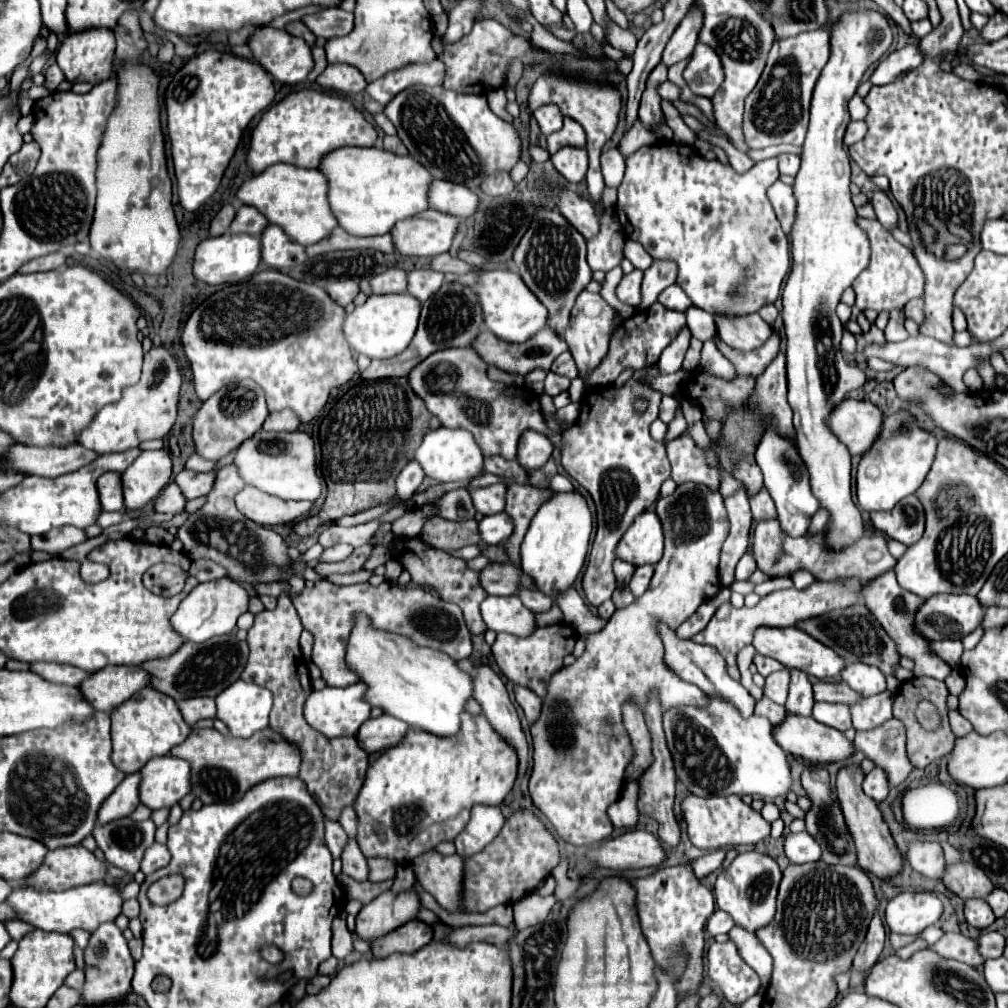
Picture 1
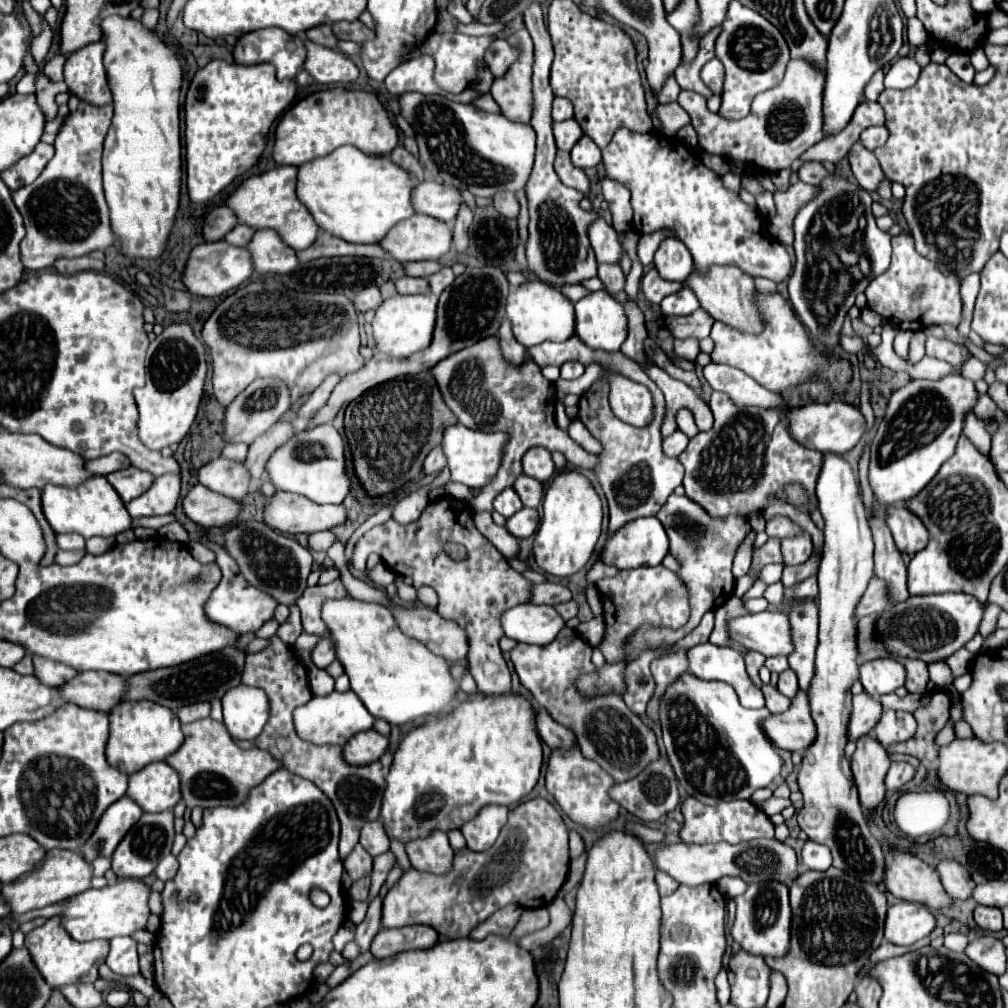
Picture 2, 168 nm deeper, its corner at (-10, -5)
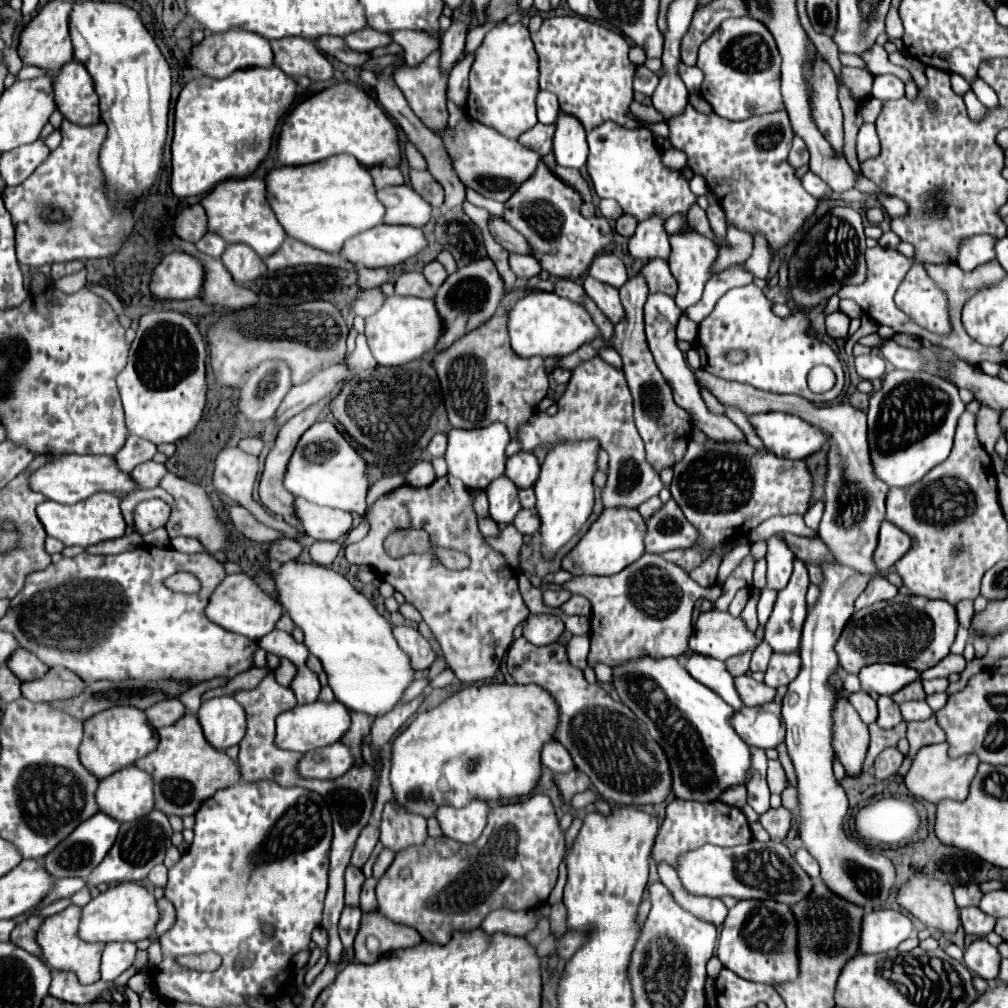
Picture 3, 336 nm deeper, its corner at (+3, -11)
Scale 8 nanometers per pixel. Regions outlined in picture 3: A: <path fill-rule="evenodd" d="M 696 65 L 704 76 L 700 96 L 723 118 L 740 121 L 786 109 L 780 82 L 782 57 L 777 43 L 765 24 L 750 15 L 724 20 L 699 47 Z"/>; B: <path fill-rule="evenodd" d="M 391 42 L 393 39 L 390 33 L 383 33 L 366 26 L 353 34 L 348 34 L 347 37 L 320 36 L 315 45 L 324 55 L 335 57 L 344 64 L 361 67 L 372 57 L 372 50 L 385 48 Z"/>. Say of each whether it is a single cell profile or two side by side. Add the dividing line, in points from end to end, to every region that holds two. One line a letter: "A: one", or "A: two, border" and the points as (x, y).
A: one
B: two, border (344, 37), (344, 41), (353, 50), (368, 51), (370, 53)

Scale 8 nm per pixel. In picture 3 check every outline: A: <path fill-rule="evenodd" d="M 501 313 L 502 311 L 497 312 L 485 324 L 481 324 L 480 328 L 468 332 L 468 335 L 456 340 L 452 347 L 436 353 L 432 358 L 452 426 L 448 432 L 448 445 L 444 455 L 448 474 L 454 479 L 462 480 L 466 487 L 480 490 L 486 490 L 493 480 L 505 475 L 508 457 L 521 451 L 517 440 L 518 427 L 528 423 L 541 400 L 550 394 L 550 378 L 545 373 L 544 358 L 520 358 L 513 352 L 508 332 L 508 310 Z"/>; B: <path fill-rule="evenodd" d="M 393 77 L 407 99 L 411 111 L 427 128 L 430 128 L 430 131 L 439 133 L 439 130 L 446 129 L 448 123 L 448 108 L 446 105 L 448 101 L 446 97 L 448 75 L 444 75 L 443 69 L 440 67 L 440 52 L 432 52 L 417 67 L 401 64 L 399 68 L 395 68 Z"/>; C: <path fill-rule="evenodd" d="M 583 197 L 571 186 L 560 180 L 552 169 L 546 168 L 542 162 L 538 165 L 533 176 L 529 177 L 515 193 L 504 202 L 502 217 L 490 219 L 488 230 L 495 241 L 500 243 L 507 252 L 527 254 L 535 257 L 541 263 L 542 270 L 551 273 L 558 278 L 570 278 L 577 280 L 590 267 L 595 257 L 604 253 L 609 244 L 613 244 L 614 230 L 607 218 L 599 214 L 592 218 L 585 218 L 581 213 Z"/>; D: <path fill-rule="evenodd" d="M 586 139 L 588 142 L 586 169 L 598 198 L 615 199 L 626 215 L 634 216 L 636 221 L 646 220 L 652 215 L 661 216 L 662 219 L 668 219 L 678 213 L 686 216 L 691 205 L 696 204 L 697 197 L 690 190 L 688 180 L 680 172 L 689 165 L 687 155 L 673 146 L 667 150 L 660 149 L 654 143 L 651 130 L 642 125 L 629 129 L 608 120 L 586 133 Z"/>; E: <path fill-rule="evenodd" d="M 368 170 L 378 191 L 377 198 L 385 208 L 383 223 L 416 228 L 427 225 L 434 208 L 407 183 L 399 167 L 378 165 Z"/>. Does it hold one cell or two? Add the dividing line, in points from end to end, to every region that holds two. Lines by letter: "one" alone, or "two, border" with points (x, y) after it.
A: two, border (452, 428), (469, 429), (500, 421), (511, 437), (505, 448), (508, 456)
B: one
C: two, border (501, 219), (506, 221), (526, 239), (532, 249), (532, 255)
D: two, border (663, 150), (660, 155), (661, 162), (665, 166), (679, 171)
E: two, border (406, 183), (388, 185), (378, 191)

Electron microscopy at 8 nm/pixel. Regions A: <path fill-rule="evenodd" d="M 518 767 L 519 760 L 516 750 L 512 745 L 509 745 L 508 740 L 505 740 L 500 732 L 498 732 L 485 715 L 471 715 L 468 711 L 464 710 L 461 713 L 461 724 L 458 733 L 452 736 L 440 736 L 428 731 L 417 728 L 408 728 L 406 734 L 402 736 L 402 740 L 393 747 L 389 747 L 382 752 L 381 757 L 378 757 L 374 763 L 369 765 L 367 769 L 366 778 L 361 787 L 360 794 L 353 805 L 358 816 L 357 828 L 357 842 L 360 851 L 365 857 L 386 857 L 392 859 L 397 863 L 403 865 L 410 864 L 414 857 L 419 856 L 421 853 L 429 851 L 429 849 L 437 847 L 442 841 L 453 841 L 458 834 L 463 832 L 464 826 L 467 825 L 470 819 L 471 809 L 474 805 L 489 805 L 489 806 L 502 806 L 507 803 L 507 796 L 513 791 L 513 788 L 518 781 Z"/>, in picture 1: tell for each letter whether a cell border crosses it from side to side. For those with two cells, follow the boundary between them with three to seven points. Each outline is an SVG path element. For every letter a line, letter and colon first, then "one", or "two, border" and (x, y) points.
A: one

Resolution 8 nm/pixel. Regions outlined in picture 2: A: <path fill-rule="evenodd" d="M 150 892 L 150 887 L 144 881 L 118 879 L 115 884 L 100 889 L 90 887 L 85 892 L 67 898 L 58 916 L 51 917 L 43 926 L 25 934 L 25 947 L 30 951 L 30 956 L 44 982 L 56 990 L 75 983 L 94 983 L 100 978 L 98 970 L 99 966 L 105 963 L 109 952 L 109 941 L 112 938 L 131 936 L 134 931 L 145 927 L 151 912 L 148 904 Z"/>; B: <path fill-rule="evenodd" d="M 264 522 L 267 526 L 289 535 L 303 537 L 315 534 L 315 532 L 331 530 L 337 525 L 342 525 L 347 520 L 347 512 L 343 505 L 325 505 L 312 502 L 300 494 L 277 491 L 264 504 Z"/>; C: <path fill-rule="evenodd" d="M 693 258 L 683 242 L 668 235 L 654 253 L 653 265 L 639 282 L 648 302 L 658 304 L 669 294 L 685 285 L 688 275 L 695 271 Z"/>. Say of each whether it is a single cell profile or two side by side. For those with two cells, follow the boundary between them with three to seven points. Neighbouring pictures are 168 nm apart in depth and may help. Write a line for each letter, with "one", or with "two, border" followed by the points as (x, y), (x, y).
A: two, border (57, 916), (61, 927), (73, 939), (88, 941), (101, 938), (108, 941)
B: one
C: two, border (651, 266), (663, 279), (678, 281), (682, 285)

